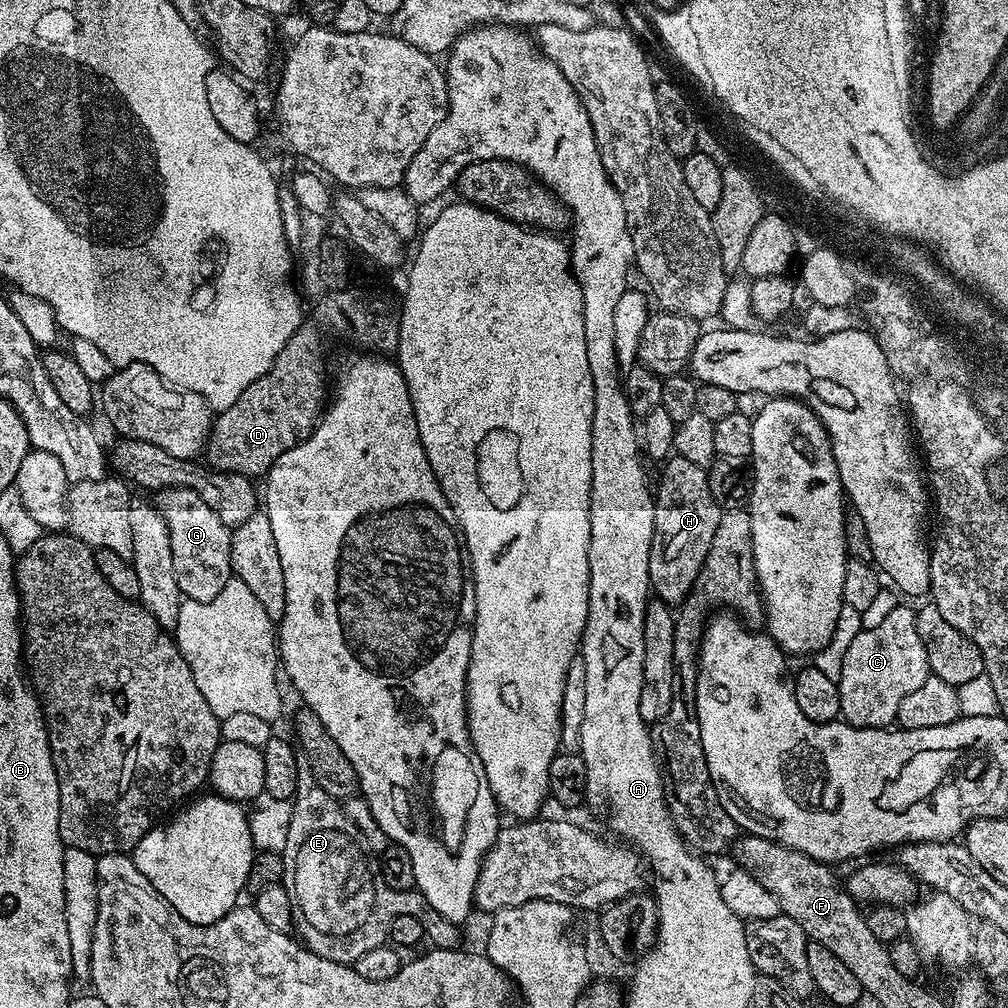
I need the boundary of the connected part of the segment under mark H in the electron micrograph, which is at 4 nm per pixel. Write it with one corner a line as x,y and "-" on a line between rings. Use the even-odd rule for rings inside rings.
675,454
663,461
660,485
655,485
654,534
650,546
650,592
669,606
679,606
696,587
696,579
706,562
714,530
718,530
722,509
710,494
710,482
705,469
686,462

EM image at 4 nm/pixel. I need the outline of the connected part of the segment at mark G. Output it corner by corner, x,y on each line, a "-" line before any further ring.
162,488
155,493
154,507
162,514
170,530
170,550
174,550
174,570
181,597
198,602
210,602
218,590
233,579
230,562
232,534
206,502
192,488

